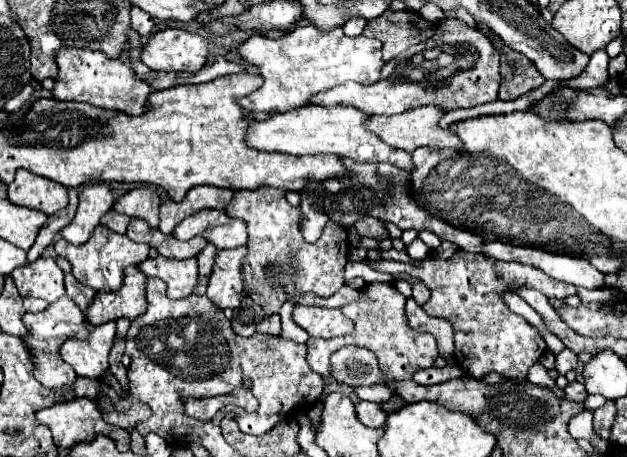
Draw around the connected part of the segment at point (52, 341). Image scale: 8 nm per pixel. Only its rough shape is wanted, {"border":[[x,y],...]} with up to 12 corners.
{"border":[[62,295],[22,317],[36,343],[38,381],[56,389],[76,379],[60,359],[66,339],[87,339],[78,305]]}

